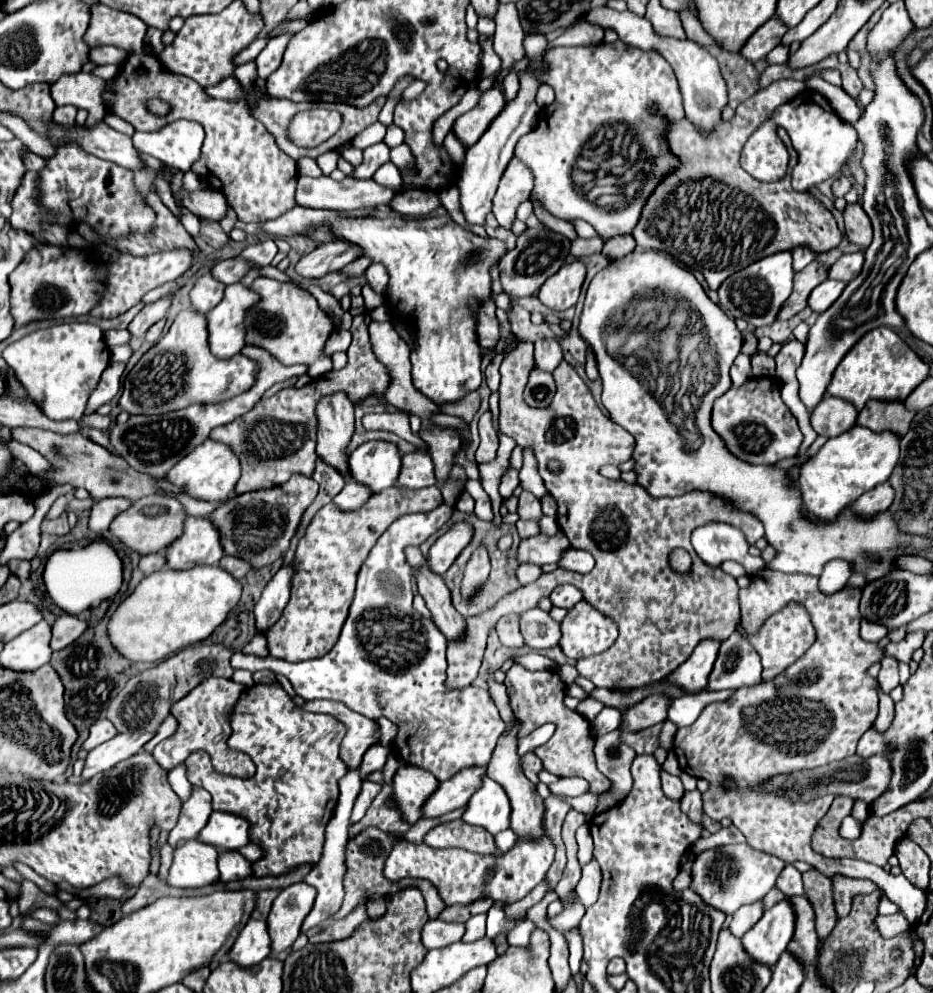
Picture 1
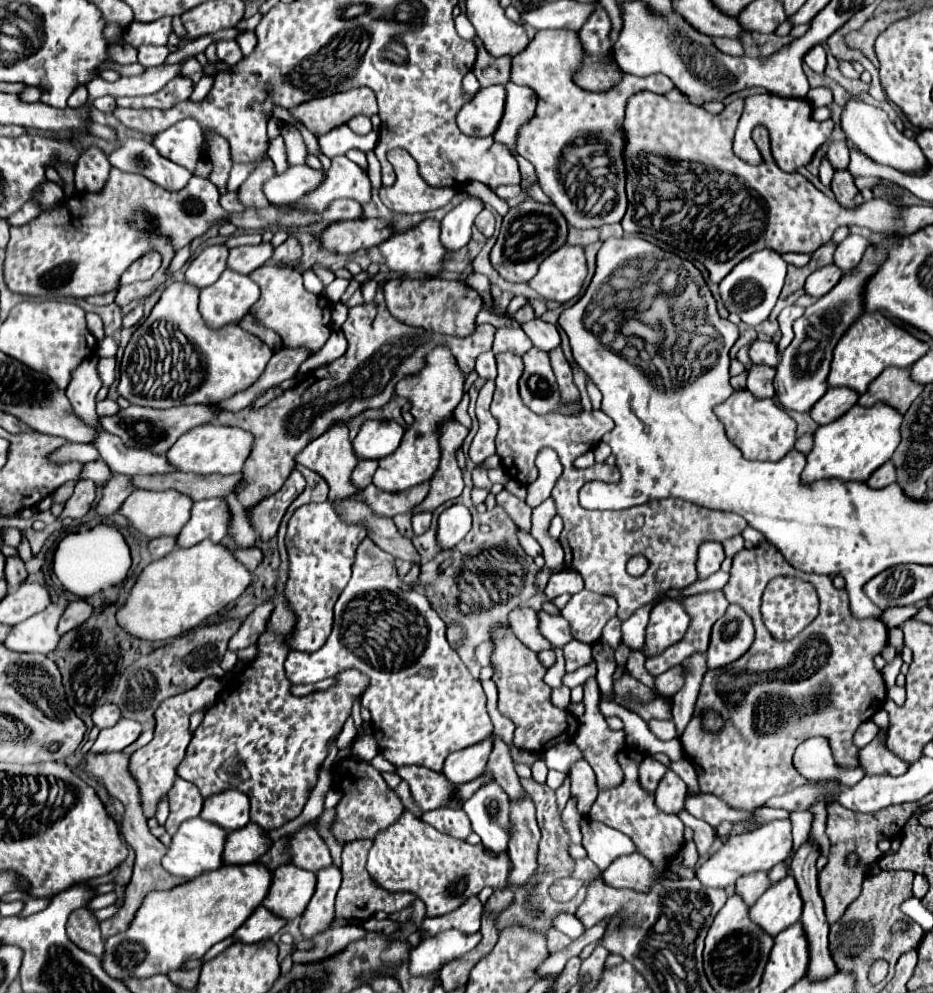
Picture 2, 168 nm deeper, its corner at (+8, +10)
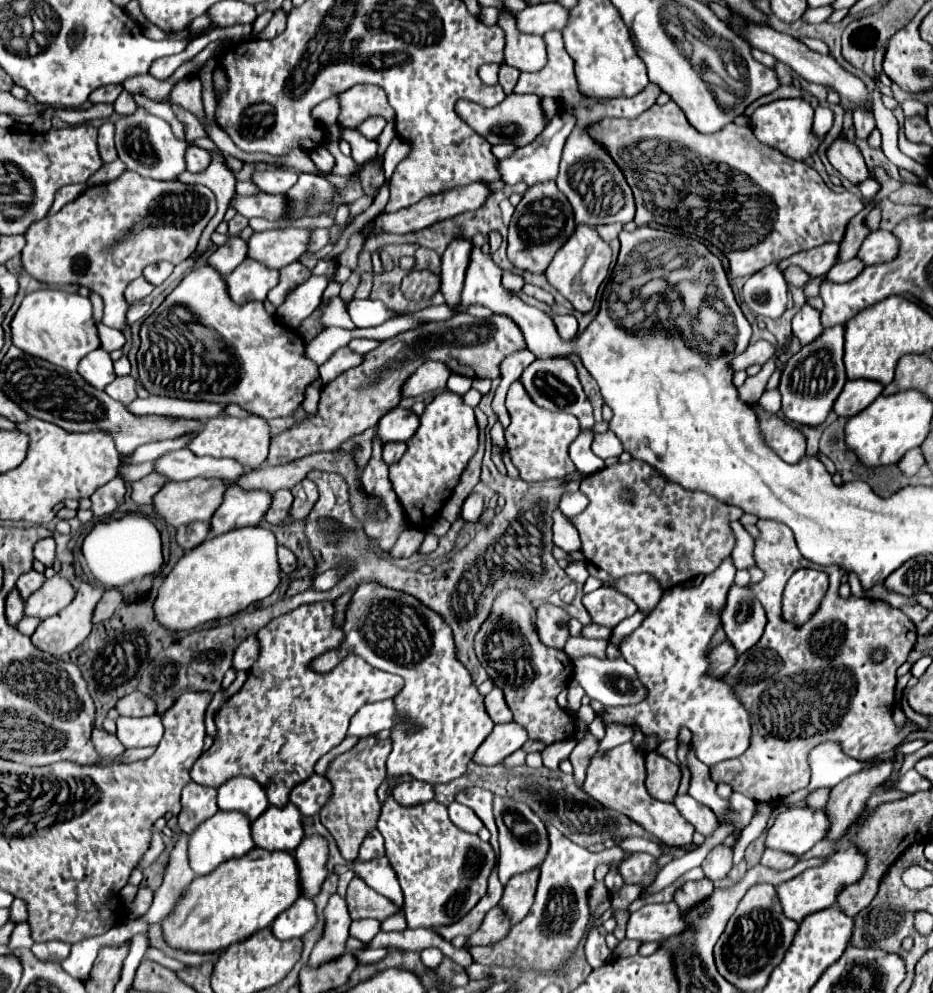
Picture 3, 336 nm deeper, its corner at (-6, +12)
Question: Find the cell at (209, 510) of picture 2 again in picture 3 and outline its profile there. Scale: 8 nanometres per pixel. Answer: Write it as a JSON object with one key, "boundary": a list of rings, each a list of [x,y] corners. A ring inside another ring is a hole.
{"boundary":[[[232,485],[224,495],[224,503],[210,519],[212,535],[228,533],[230,529],[260,525],[266,511],[272,505],[272,493],[264,489],[242,489],[240,485]]]}

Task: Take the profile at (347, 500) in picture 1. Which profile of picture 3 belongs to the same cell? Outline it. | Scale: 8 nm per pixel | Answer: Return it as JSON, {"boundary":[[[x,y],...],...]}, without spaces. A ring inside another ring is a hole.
{"boundary":[[[388,443],[384,445],[384,461],[390,465],[390,463],[396,463],[406,451],[406,443]]]}

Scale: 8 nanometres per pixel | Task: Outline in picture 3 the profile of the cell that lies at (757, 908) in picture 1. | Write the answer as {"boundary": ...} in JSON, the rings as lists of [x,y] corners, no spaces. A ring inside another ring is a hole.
{"boundary":[[[774,849],[764,851],[764,855],[762,855],[762,859],[760,859],[762,865],[768,865],[768,867],[772,867],[772,869],[788,869],[788,867],[792,867],[796,861],[798,861],[798,857],[794,857],[794,855],[790,855],[790,853],[784,853],[784,851],[774,851]]]}

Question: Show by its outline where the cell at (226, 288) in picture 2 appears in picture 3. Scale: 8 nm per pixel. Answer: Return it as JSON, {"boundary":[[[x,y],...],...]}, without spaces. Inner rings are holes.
{"boundary":[[[246,257],[240,267],[236,267],[228,277],[228,293],[232,301],[246,303],[246,301],[264,301],[266,293],[274,289],[280,281],[276,269],[266,267],[264,263]]]}

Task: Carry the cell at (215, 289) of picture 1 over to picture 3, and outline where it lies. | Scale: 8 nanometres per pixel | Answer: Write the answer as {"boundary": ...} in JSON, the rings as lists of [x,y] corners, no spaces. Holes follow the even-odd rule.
{"boundary":[[[230,237],[222,247],[218,247],[218,249],[210,255],[208,263],[210,263],[220,275],[226,277],[228,273],[232,273],[232,271],[244,261],[246,255],[248,255],[248,245],[246,245],[246,241],[240,239],[240,237]]]}

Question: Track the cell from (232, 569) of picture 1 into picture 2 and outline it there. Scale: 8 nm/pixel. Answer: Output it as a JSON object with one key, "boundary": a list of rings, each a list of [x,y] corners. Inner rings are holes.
{"boundary":[[[258,547],[252,549],[232,549],[232,555],[250,571],[254,571],[262,561],[262,551]]]}

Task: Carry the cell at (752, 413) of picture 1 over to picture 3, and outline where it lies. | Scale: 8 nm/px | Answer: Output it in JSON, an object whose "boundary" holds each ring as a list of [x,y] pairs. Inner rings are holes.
{"boundary":[[[756,405],[756,409],[762,415],[758,421],[762,425],[762,433],[764,433],[766,443],[786,463],[798,463],[804,457],[804,451],[806,451],[806,439],[804,439],[804,435],[796,427],[790,427],[788,421],[780,419],[776,415],[764,413],[758,405]]]}

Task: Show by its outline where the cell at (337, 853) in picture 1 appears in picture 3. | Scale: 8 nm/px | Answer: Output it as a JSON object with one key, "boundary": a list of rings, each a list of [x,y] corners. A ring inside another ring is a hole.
{"boundary":[[[332,895],[324,909],[324,915],[326,915],[326,931],[310,955],[308,961],[310,967],[320,967],[324,963],[330,963],[342,957],[346,951],[348,929],[352,923],[346,901],[340,895]]]}

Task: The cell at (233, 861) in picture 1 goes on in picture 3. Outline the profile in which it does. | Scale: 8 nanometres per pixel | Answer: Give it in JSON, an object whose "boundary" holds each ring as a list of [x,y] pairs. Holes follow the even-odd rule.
{"boundary":[[[290,801],[284,807],[270,805],[266,813],[252,823],[252,833],[256,847],[268,851],[294,851],[304,839],[302,813]]]}

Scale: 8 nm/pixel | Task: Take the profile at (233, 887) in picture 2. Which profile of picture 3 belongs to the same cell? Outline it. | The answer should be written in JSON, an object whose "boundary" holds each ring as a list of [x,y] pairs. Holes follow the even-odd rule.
{"boundary":[[[252,849],[244,857],[236,861],[226,861],[220,869],[204,877],[196,877],[188,891],[184,893],[182,901],[174,907],[172,915],[168,915],[162,923],[164,939],[170,947],[184,949],[188,953],[214,953],[224,951],[232,943],[246,941],[252,933],[270,927],[272,921],[292,907],[292,903],[302,895],[300,887],[300,873],[296,867],[296,859],[288,851],[266,851],[266,849]]]}

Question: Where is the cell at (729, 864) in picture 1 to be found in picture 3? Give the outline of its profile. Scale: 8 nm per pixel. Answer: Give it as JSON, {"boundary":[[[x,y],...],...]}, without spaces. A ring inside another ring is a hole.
{"boundary":[[[792,805],[776,815],[774,825],[768,829],[766,847],[780,849],[800,857],[808,849],[812,849],[818,841],[822,841],[828,829],[830,817],[826,809]]]}

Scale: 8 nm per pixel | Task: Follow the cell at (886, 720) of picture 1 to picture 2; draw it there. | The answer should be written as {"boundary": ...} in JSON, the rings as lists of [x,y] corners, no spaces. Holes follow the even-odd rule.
{"boundary":[[[880,729],[874,741],[870,741],[866,747],[858,753],[860,767],[866,775],[902,775],[908,769],[908,763],[902,763],[890,749],[886,747],[886,731]]]}

